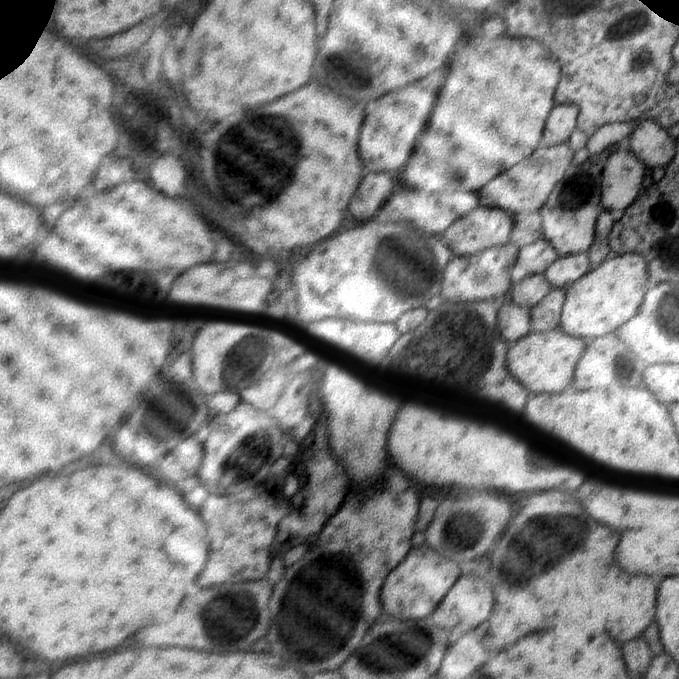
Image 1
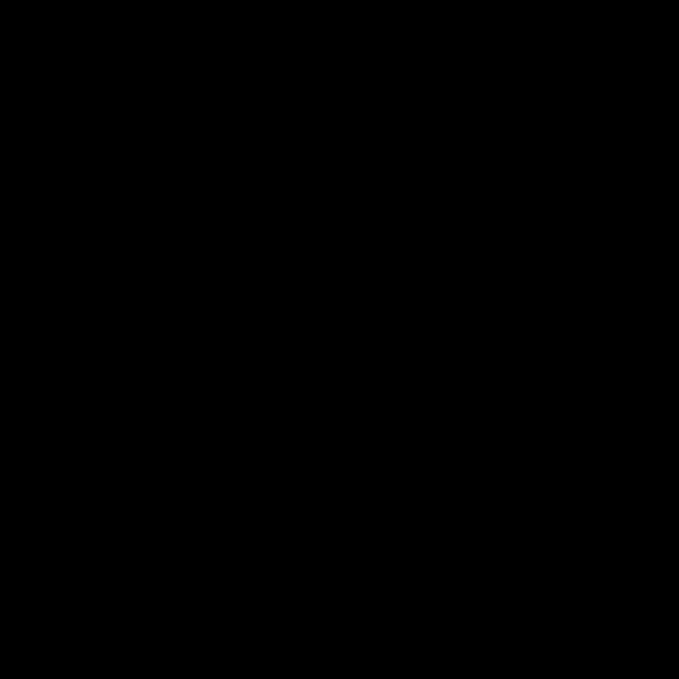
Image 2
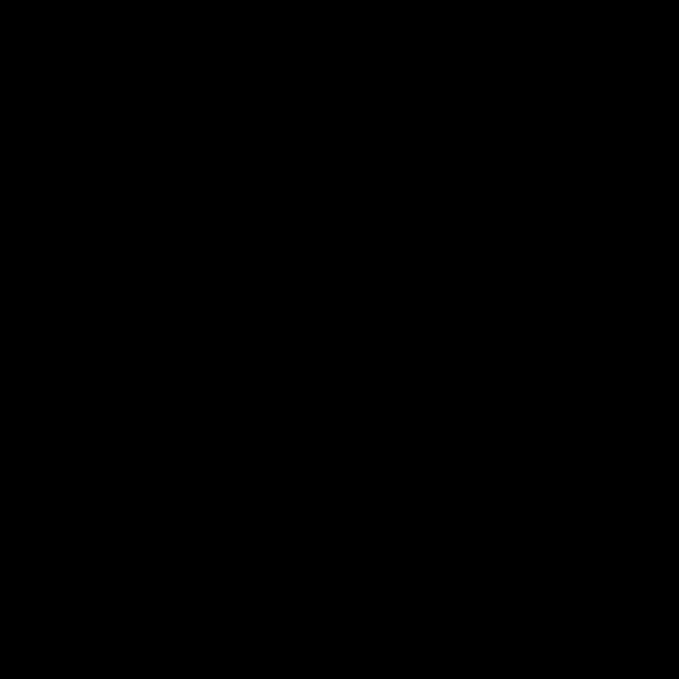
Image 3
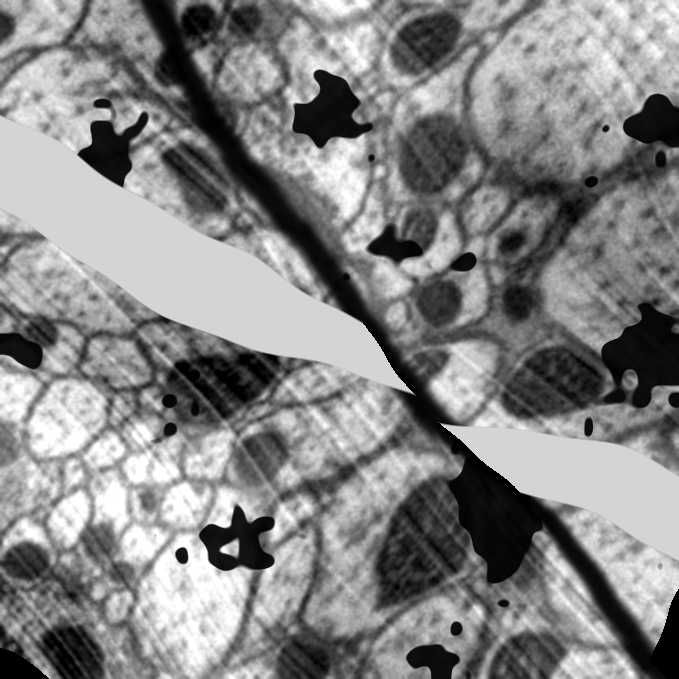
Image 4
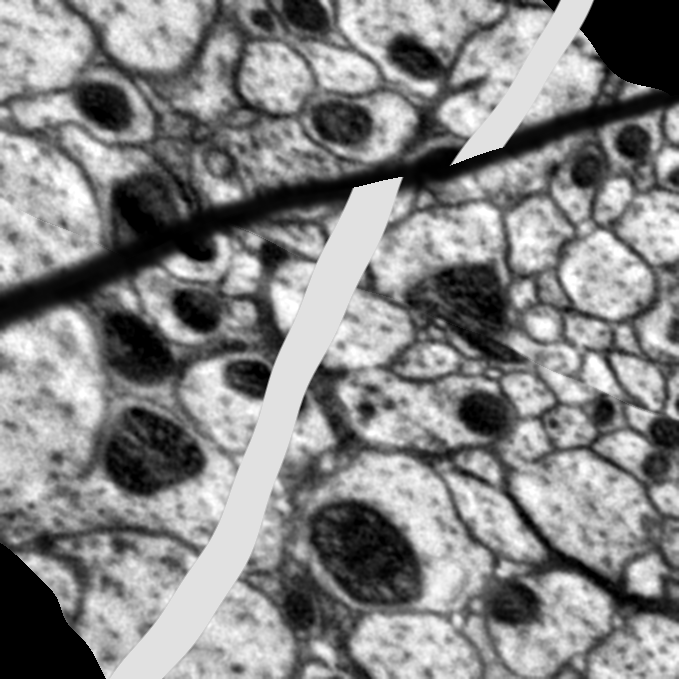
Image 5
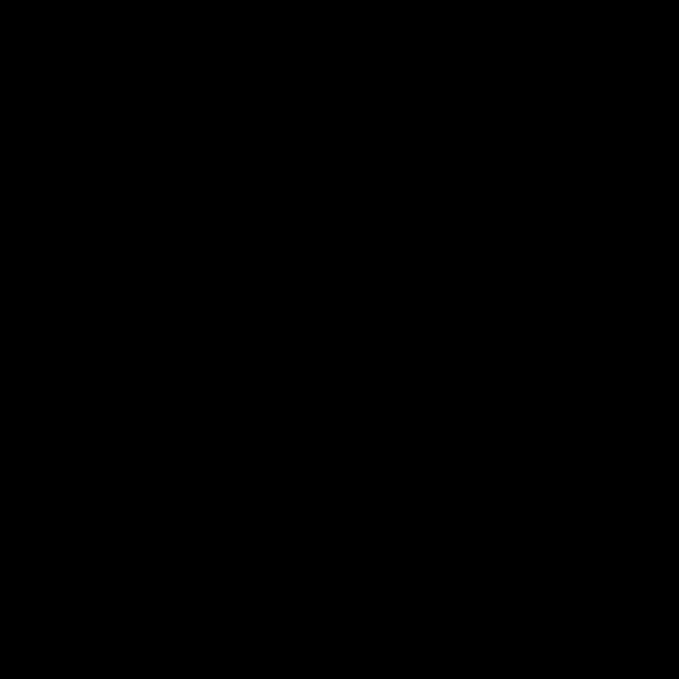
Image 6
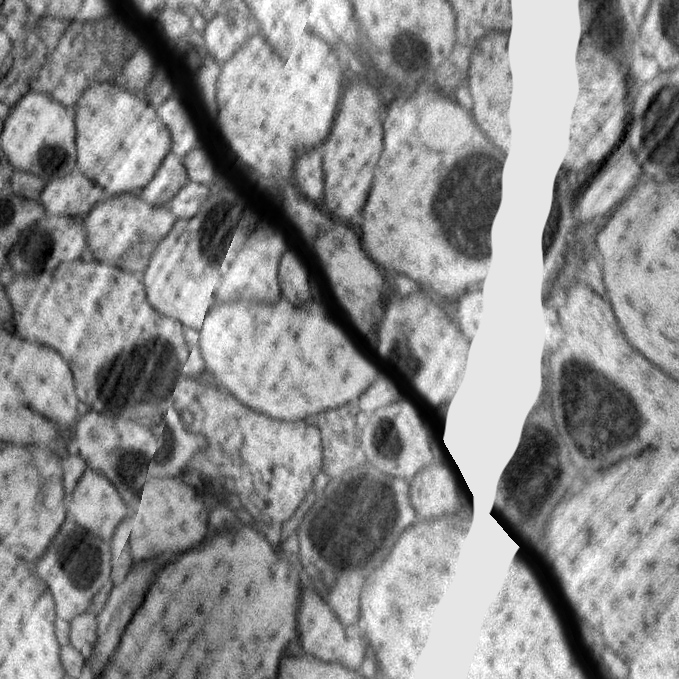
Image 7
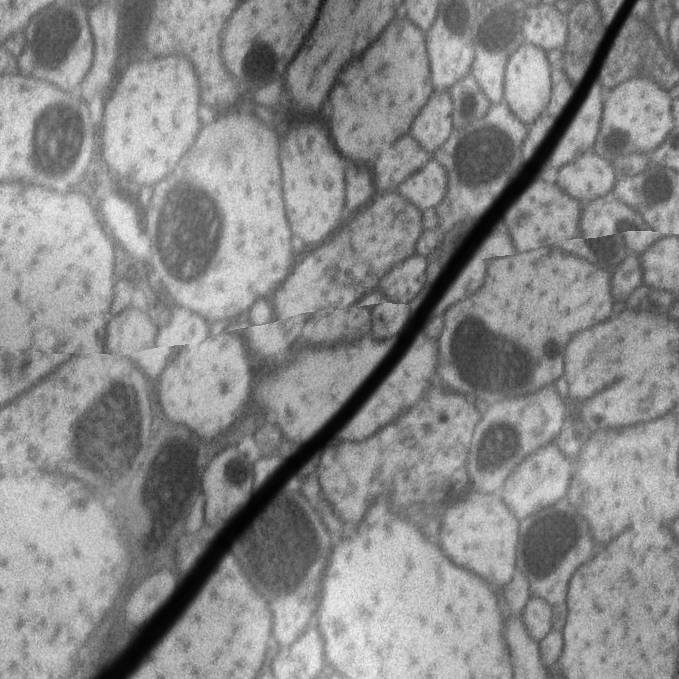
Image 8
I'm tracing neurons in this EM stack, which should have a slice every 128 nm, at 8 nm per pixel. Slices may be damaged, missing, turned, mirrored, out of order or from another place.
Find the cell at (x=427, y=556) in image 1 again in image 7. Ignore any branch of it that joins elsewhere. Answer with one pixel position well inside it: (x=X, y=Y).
(x=166, y=519)

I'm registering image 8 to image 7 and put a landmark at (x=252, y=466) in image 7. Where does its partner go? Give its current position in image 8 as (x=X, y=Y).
(x=393, y=481)

